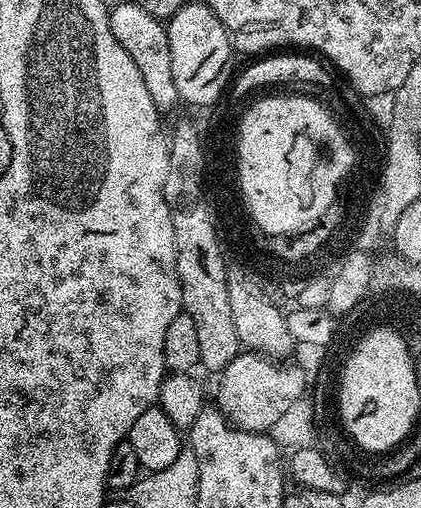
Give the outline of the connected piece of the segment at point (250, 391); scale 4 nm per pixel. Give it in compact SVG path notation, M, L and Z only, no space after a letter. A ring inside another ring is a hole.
M241 351L237 355L237 359L233 359L233 363L229 363L229 367L225 367L222 373L218 374L217 381L219 381L219 386L215 389L215 401L214 404L217 406L220 413L227 418L231 424L237 426L239 429L244 429L250 433L267 433L271 428L274 427L277 419L285 413L286 410L293 403L297 403L299 398L302 398L303 392L305 391L305 375L303 374L303 365L297 363L297 365L283 365L287 363L280 363L278 360L272 359L261 353L253 353L250 351Z

